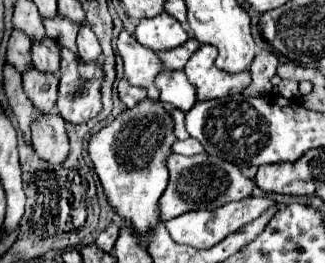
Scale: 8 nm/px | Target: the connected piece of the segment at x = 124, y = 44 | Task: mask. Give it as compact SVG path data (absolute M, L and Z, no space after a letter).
M121 31L117 39L117 49L125 63L125 77L131 85L147 87L149 97L157 99L159 89L155 87L155 77L161 73L163 65L151 49L143 47L135 37L131 37L127 31Z

